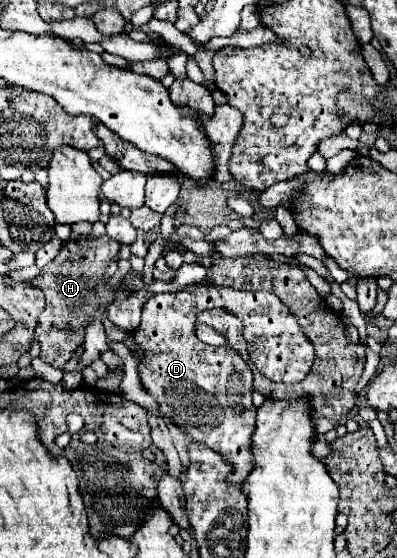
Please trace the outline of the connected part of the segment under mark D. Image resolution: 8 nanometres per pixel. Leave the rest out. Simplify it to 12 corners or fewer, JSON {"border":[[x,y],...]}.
{"border":[[193,283],[143,303],[139,377],[159,413],[253,467],[253,371],[205,345],[209,307],[285,307],[273,293]]}

